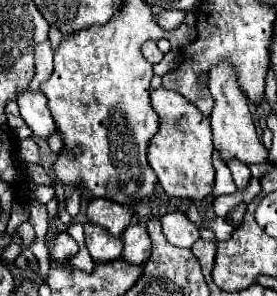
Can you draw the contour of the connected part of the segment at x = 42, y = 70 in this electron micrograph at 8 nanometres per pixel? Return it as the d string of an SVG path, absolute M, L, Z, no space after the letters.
M48 41L36 45L36 53L34 53L36 75L34 75L34 79L30 81L30 89L32 89L32 91L36 91L36 89L40 87L40 83L50 77L50 73L52 73L52 55L54 55L54 49L50 47Z

